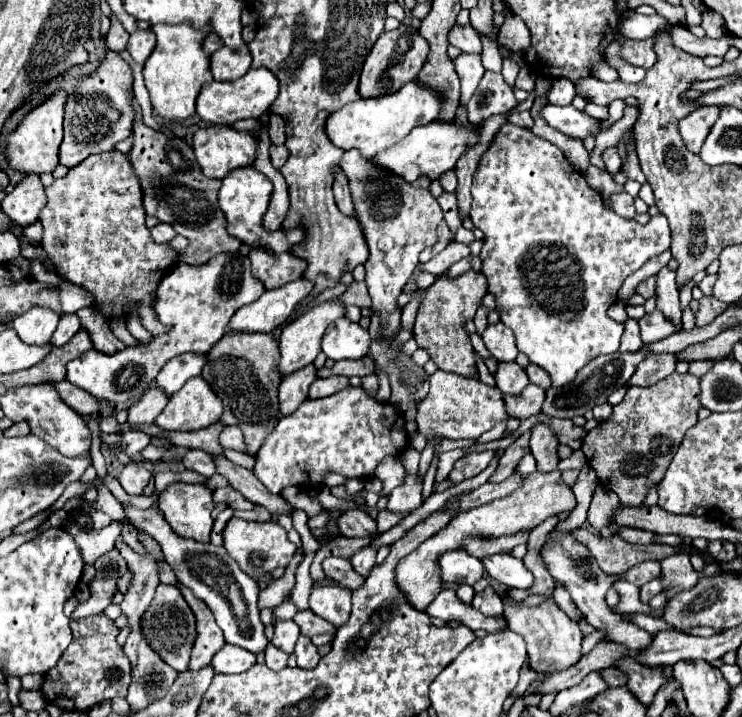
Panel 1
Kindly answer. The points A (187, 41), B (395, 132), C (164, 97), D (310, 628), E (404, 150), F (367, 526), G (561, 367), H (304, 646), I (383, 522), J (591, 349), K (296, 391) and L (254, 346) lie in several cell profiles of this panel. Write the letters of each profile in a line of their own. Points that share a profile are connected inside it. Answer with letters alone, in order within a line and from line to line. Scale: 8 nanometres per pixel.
A C
B
D
E
F
G J
H
I
K
L

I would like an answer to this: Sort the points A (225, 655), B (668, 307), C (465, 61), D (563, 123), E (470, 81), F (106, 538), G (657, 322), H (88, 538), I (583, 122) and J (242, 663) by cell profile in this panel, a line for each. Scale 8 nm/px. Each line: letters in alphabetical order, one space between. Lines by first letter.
A J
B
C E
D I
F H
G

